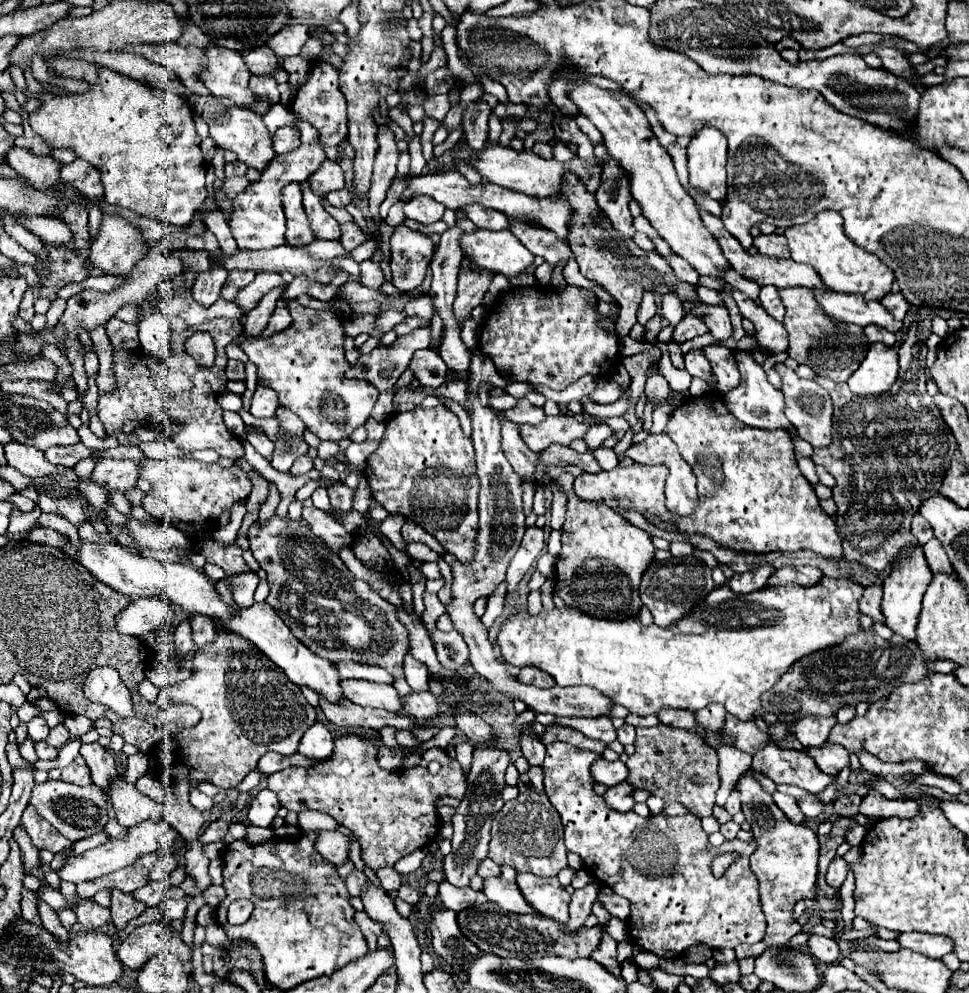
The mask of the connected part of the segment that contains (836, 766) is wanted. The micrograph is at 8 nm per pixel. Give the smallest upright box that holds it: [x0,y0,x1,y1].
[809,742,849,776]

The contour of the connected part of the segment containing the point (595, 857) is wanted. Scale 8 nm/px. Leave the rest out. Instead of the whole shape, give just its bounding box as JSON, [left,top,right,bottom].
[543,742,765,958]

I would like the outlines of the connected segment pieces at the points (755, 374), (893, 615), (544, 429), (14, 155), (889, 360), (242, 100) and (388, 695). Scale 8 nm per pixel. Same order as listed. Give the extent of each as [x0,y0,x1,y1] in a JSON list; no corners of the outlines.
[[725,348,789,430],[881,548,933,640],[519,414,589,452],[7,146,63,188],[847,342,897,396],[199,46,273,116],[341,680,401,712]]

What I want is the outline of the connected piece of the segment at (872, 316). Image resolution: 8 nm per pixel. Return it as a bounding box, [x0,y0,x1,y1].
[813,290,903,332]

